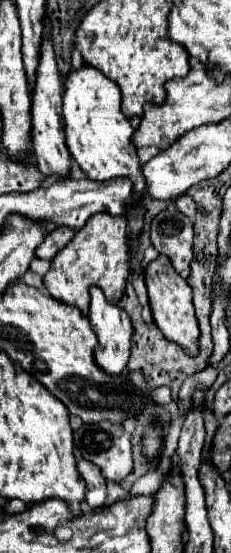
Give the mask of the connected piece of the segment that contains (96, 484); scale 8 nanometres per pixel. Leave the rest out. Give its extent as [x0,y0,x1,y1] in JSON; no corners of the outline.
[77,461,107,509]

